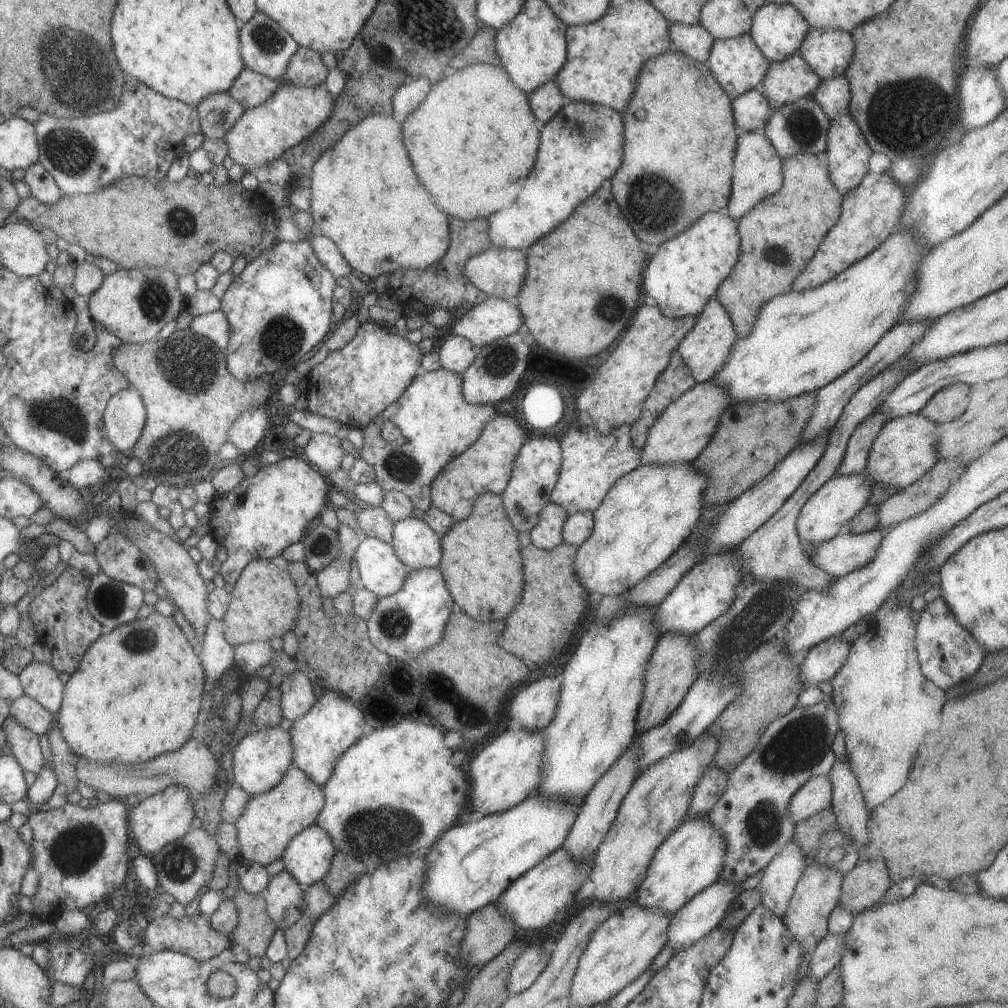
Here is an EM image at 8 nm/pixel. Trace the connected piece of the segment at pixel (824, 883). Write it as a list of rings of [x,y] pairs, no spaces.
[[[808,861],[804,874],[795,886],[788,912],[782,918],[793,937],[801,944],[804,954],[813,953],[818,943],[827,935],[828,917],[840,903],[843,880],[844,874],[839,870],[818,861]]]

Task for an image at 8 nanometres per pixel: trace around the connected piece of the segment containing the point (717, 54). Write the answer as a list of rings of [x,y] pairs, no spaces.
[[[750,34],[714,41],[709,59],[706,62],[716,80],[732,100],[741,94],[760,87],[769,69],[769,60],[761,53]]]

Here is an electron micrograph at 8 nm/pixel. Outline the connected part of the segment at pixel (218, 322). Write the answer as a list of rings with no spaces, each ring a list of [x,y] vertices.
[[[222,309],[212,311],[210,314],[196,315],[189,327],[196,334],[209,338],[223,351],[228,346],[231,331],[228,319]]]

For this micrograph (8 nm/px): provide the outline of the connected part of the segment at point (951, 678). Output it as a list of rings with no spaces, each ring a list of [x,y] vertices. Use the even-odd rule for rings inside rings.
[[[942,594],[926,604],[916,628],[915,647],[922,674],[936,686],[948,691],[952,687],[966,684],[976,674],[987,652],[984,645],[981,645],[980,641],[977,641],[973,634],[958,622]]]

